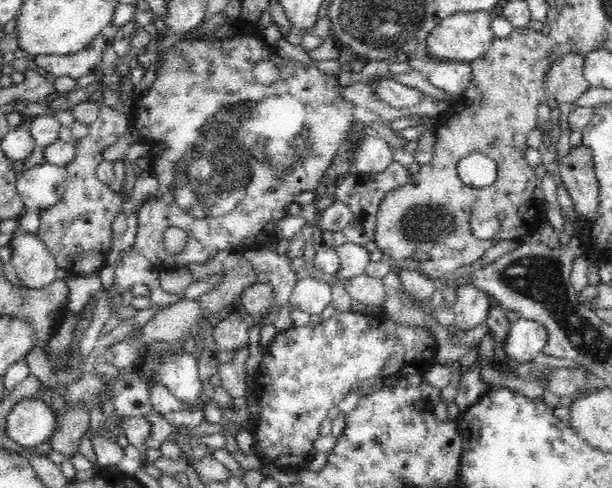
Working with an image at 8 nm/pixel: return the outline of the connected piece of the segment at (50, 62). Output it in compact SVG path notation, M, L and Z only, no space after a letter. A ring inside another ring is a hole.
M98 35L76 54L40 54L34 61L42 73L48 73L56 78L69 76L76 80L100 68L107 44L106 37Z

